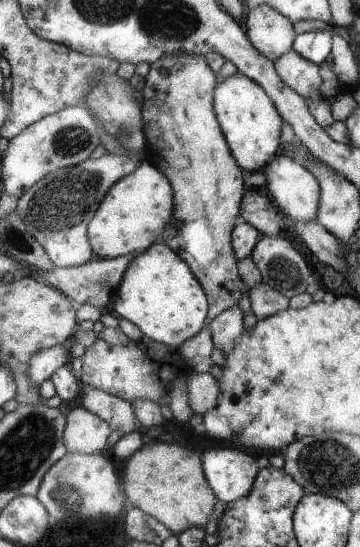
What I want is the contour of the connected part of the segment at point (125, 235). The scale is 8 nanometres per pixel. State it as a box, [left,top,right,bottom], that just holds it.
[89,160,175,259]

